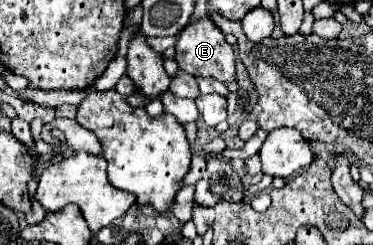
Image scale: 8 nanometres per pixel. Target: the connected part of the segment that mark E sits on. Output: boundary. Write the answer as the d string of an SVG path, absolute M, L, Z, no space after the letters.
M199 19L195 23L189 23L179 35L175 43L175 61L181 71L193 75L193 77L203 77L203 79L217 79L221 83L235 81L235 55L233 47L225 41L225 35L221 29L209 19Z

